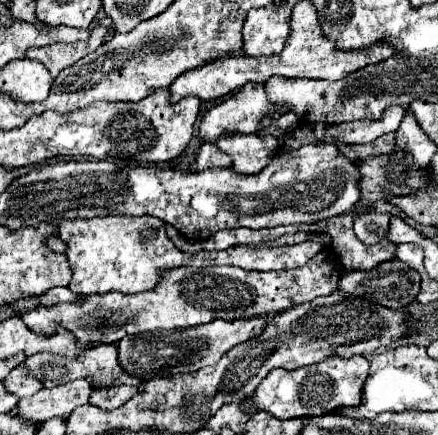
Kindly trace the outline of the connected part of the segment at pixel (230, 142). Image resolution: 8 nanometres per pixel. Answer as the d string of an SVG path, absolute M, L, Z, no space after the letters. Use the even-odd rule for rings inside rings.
M227 133L215 143L233 159L233 169L237 173L259 173L275 155L279 147L273 135L243 135Z

